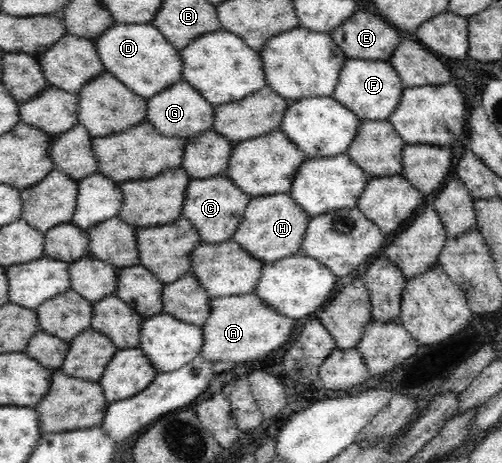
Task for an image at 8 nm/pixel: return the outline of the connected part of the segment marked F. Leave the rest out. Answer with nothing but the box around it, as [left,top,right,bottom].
[331,59,404,120]

